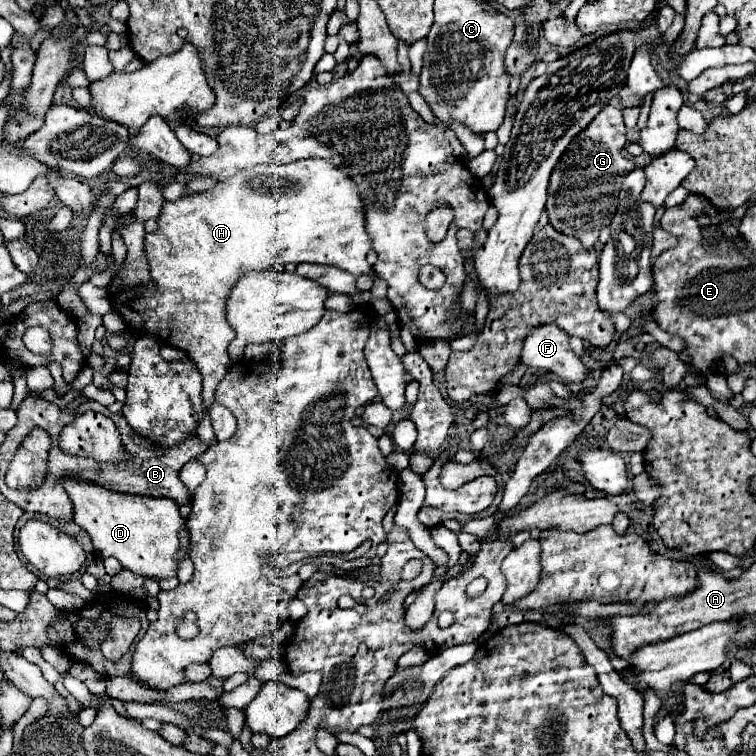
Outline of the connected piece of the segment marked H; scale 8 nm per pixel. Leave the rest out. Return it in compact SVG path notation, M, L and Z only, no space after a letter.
M301 159L301 161L293 161L287 165L255 165L249 169L243 169L239 173L235 173L233 177L219 181L213 189L209 191L201 191L201 193L191 193L191 195L181 195L177 201L165 201L161 213L157 215L157 231L147 233L145 235L145 257L149 263L149 271L151 271L151 281L147 285L133 285L133 287L125 287L117 293L111 293L111 305L113 311L117 311L121 315L121 319L125 321L125 331L133 333L135 337L141 335L153 335L157 339L161 339L161 343L177 347L181 351L185 351L185 355L197 365L197 369L201 371L203 377L203 401L205 407L209 409L211 401L213 401L213 393L217 383L223 379L223 375L229 371L231 367L231 359L227 355L227 345L233 341L235 333L231 331L231 327L227 327L227 321L223 319L223 311L225 311L225 299L231 291L231 287L235 285L235 279L243 273L243 271L265 271L271 269L273 265L287 265L287 263L323 263L323 265L335 265L339 269L345 269L353 275L371 275L373 277L373 287L371 287L371 297L385 297L387 295L387 283L375 273L375 269L365 261L367 251L371 249L371 239L365 233L365 223L363 223L363 201L357 193L355 183L343 175L333 163L325 161L325 159Z

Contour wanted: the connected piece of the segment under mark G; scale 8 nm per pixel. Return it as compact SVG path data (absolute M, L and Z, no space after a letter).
M609 105L595 117L595 121L591 121L587 131L581 131L579 137L575 137L575 143L567 147L563 159L559 159L555 171L551 173L547 191L549 223L559 233L579 239L583 247L593 247L599 231L611 223L621 181L635 169L635 163L623 155L625 143L623 113L619 107Z

